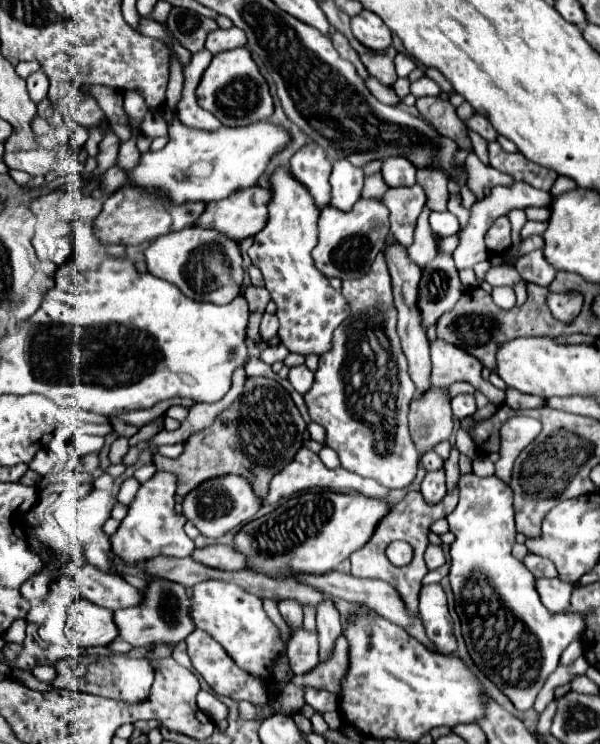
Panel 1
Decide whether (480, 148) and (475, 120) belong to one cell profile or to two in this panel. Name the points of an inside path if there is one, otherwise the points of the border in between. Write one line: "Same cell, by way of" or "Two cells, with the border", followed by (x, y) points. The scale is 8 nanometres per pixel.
Two cells, with the border (468, 129), (478, 132), (488, 142)

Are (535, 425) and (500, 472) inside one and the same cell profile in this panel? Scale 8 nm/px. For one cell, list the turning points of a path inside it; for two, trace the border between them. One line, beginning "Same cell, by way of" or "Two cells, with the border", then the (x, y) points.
Same cell, by way of (505, 467)

